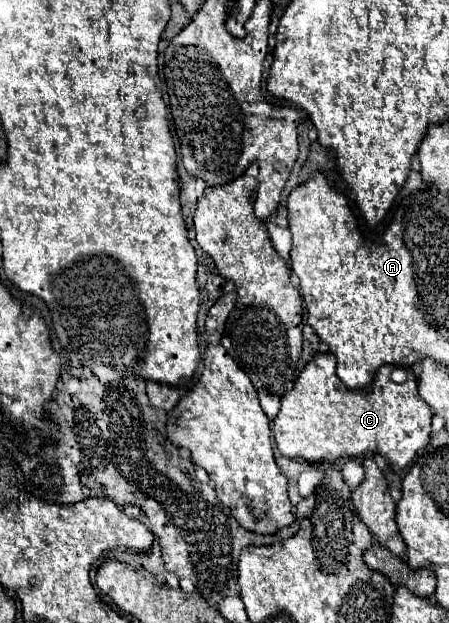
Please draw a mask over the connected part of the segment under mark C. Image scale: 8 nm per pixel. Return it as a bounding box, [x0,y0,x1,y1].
[273,355,433,473]

